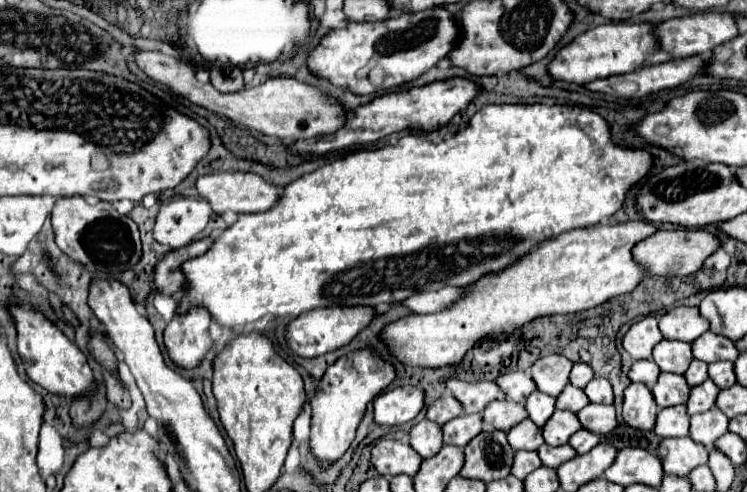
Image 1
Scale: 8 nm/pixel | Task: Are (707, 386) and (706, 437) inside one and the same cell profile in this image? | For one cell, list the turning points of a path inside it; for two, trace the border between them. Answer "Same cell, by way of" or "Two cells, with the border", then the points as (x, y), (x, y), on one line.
Two cells, with the border (689, 416), (697, 415), (700, 413), (706, 413), (706, 411), (709, 411), (711, 408), (713, 408), (713, 406), (715, 406)

